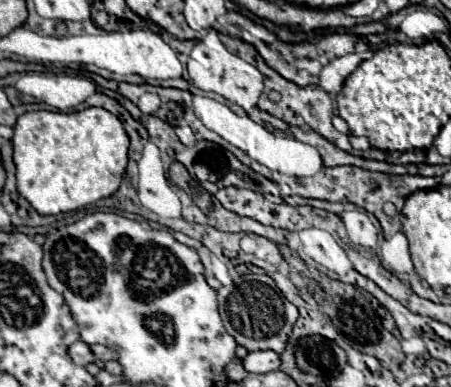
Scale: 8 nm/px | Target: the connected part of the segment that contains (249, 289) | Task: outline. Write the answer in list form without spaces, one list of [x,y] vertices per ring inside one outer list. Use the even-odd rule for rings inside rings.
[[[242,275],[234,281],[230,293],[226,291],[226,287],[218,291],[218,303],[222,323],[238,345],[246,347],[248,351],[266,351],[266,349],[272,349],[276,353],[284,351],[292,327],[298,319],[298,309],[280,293],[272,277]]]

